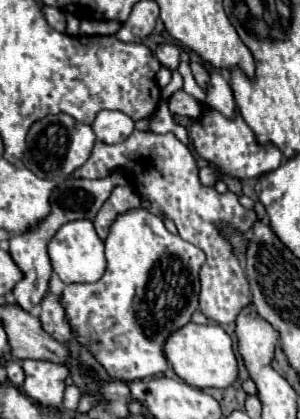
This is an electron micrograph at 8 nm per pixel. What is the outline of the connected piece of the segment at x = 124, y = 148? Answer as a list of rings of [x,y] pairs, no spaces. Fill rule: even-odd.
[[[134,130],[124,142],[118,144],[96,142],[90,158],[74,172],[74,176],[104,178],[114,168],[120,168],[124,172],[132,172],[134,168],[134,188],[142,198],[148,198],[152,202],[150,212],[158,216],[166,214],[170,220],[174,220],[182,240],[192,242],[206,252],[206,264],[200,270],[200,312],[218,324],[234,322],[238,312],[250,304],[250,288],[242,264],[234,256],[228,240],[220,234],[220,226],[226,222],[240,232],[248,232],[256,222],[254,210],[246,210],[238,202],[238,196],[232,192],[218,194],[214,188],[204,186],[198,180],[194,154],[172,132],[156,134],[152,130]]]

